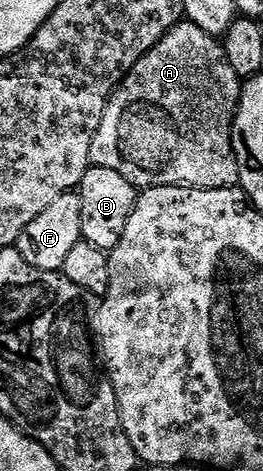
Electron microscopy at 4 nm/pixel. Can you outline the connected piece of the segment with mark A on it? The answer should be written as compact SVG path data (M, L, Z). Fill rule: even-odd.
M186 21L177 24L119 84L107 102L101 125L93 137L91 161L96 167L113 169L137 189L149 187L196 187L225 189L239 186L239 166L231 140L243 83L233 73L222 42Z

